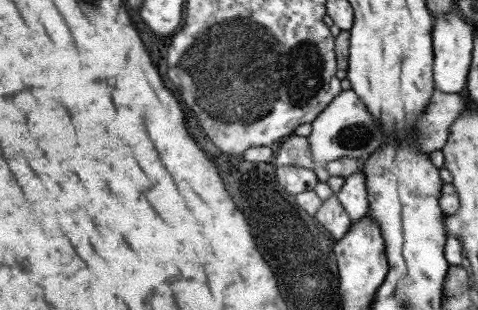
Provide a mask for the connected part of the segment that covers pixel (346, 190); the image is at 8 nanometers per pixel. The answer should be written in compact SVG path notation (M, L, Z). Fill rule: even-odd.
M357 169L353 175L345 177L343 185L335 194L341 207L347 213L350 223L359 221L368 213L367 191L365 191L365 175Z

